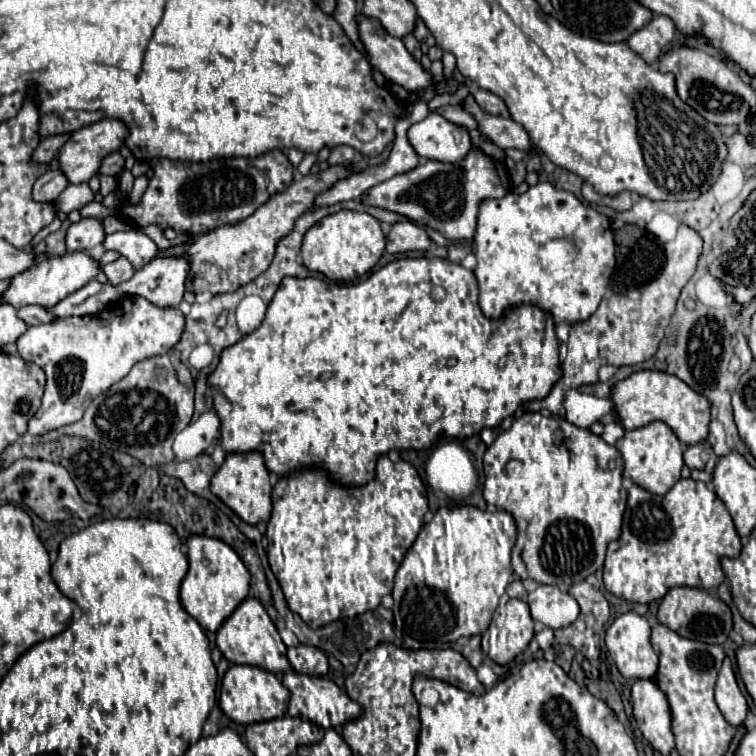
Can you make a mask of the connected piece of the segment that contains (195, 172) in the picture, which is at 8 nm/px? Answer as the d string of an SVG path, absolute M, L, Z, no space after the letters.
M271 150L257 158L223 158L209 164L159 158L153 170L153 180L149 180L141 204L123 206L121 216L139 228L157 224L163 230L171 226L175 232L207 234L215 226L235 224L251 216L263 202L293 182L295 168L281 150Z

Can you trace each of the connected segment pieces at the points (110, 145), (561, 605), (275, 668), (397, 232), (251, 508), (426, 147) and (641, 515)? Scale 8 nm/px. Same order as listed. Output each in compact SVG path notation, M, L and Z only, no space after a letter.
M103 118L95 124L89 124L89 126L83 126L79 130L75 130L71 134L71 138L65 142L65 146L59 150L59 164L61 164L61 170L65 172L65 176L69 178L71 184L81 184L81 182L89 182L91 176L99 174L99 162L119 150L127 138L129 130L125 126L125 122L119 122L117 118Z
M539 584L527 594L531 618L549 628L565 628L579 616L579 604L571 594L563 594L557 586Z
M257 598L243 600L237 606L237 610L223 622L223 626L217 630L217 646L231 664L251 664L251 666L269 670L273 674L283 674L291 668L289 660L285 656L287 648L275 628L275 624L271 622L269 614L265 612L263 604Z
M409 220L393 224L391 232L387 234L387 252L389 254L411 252L411 250L427 252L429 246L431 246L431 238L427 236L427 232Z
M237 452L227 454L223 466L213 474L211 492L221 498L243 522L255 526L259 522L267 522L271 516L271 482L269 470L265 468L263 454L259 452Z
M435 112L413 124L407 136L419 156L437 162L461 162L475 146L465 126L457 126Z
M681 478L663 496L631 486L623 534L607 548L603 582L611 594L641 604L661 600L675 586L715 592L725 580L721 558L737 558L739 552L741 540L727 508L703 482Z

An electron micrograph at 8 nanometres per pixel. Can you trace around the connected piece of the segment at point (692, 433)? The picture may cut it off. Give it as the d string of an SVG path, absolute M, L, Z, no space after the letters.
M641 370L641 372L631 374L629 378L617 382L611 398L615 402L615 410L617 410L625 430L643 428L655 420L661 420L667 426L671 426L671 430L677 434L677 438L687 446L703 442L709 434L709 422L711 422L709 400L703 394L689 388L677 376L665 374L659 370Z

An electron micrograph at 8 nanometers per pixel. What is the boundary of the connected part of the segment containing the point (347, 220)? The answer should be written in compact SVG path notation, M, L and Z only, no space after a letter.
M341 210L337 214L325 216L319 224L315 224L303 238L303 266L315 272L325 274L329 280L337 282L353 282L379 262L385 250L385 234L381 230L379 220L375 220L367 212Z

